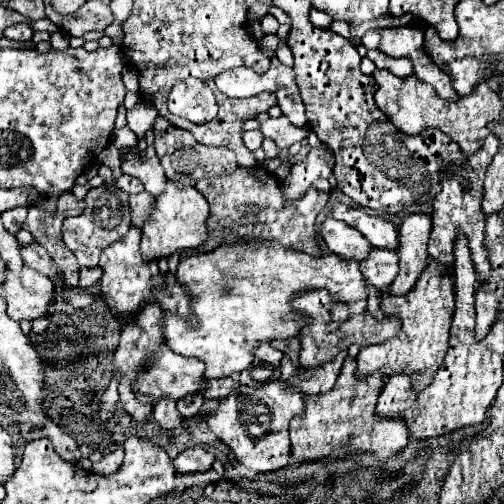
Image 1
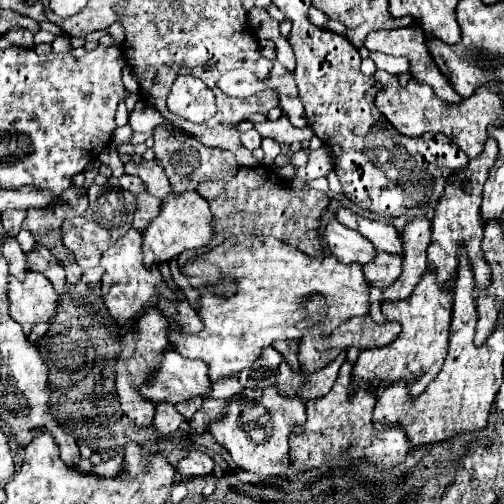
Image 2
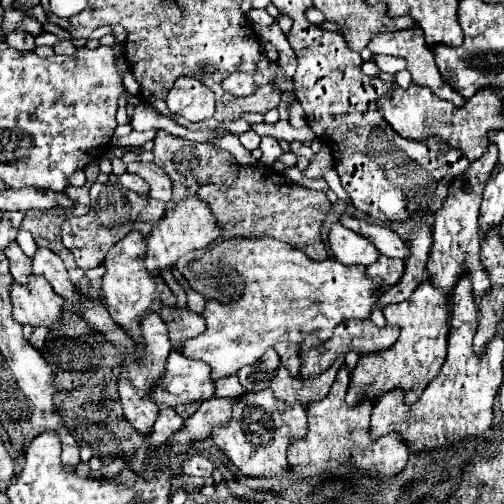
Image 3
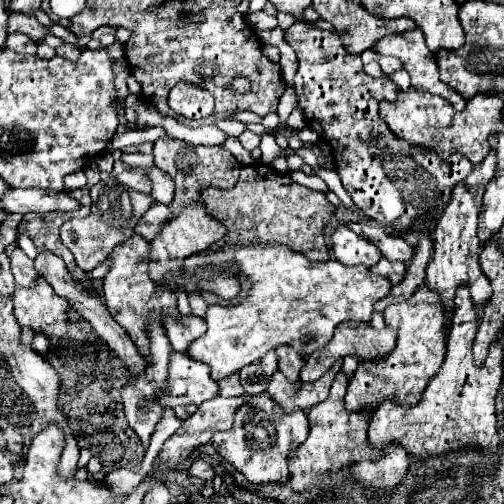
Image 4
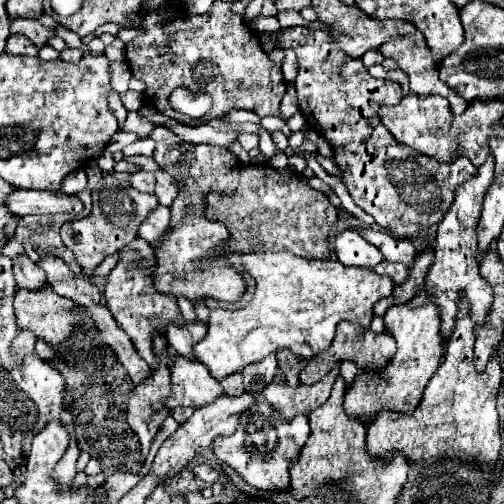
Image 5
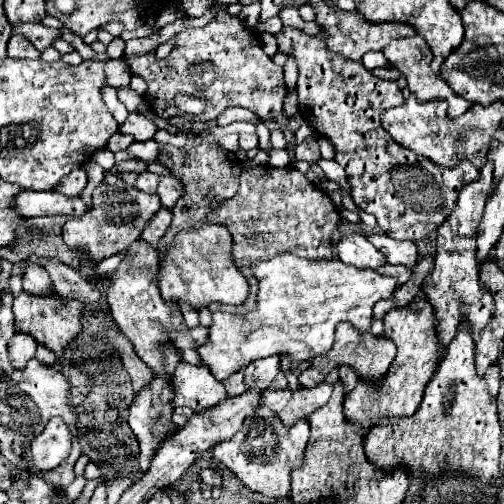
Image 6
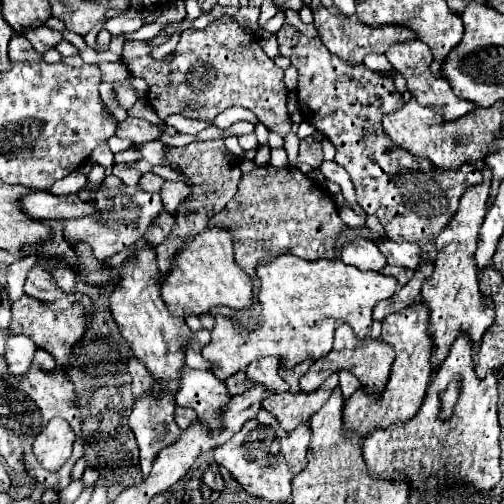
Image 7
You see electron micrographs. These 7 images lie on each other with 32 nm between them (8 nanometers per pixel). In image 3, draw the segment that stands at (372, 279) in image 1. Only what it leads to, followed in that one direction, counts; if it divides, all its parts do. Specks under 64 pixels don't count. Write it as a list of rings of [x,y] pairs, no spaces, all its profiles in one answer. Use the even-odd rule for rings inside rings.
[[[380,256],[372,266],[366,268],[368,276],[382,278],[388,286],[396,284],[398,278],[404,274],[404,260],[392,260],[388,256]]]

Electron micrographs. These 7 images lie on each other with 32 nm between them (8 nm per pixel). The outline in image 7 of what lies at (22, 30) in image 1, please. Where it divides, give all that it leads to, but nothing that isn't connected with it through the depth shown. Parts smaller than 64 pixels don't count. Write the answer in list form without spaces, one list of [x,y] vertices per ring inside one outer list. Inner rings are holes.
[[[14,34],[10,40],[10,60],[12,62],[24,62],[24,60],[42,60],[42,54],[38,54],[32,44],[20,34]]]

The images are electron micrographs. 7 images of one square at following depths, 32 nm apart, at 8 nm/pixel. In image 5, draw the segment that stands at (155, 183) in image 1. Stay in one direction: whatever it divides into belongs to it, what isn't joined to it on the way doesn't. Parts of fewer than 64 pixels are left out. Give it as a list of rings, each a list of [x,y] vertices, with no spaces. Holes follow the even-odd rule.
[[[158,170],[154,174],[156,174],[156,190],[154,190],[154,194],[158,196],[160,204],[172,206],[172,202],[178,196],[176,180],[172,180],[172,176],[168,176],[168,172],[164,172],[164,170]]]

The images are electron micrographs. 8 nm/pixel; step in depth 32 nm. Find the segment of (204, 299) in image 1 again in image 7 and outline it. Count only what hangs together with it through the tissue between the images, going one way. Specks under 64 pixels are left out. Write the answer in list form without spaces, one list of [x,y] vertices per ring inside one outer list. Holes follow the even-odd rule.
[[[292,254],[276,256],[272,262],[266,262],[258,266],[260,276],[260,304],[262,304],[262,328],[256,332],[242,332],[238,326],[232,324],[230,318],[218,316],[216,328],[212,332],[212,342],[202,348],[204,358],[208,358],[216,368],[212,370],[216,378],[226,380],[228,376],[244,370],[250,362],[266,356],[274,356],[282,362],[284,368],[294,368],[296,364],[304,360],[318,360],[320,356],[326,356],[332,350],[332,338],[334,330],[342,324],[350,324],[358,340],[364,340],[370,336],[372,326],[372,310],[380,300],[390,298],[396,292],[396,278],[384,276],[380,272],[370,270],[358,270],[354,266],[344,264],[340,258],[336,260],[302,260]]]

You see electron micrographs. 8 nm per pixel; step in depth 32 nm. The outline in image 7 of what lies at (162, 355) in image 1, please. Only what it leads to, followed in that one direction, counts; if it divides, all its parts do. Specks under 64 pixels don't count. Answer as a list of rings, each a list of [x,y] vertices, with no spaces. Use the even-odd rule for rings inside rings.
[[[188,366],[182,368],[180,392],[176,394],[176,404],[184,408],[192,408],[202,422],[210,428],[220,430],[220,412],[224,404],[230,400],[230,392],[222,380],[208,370],[192,370]]]

